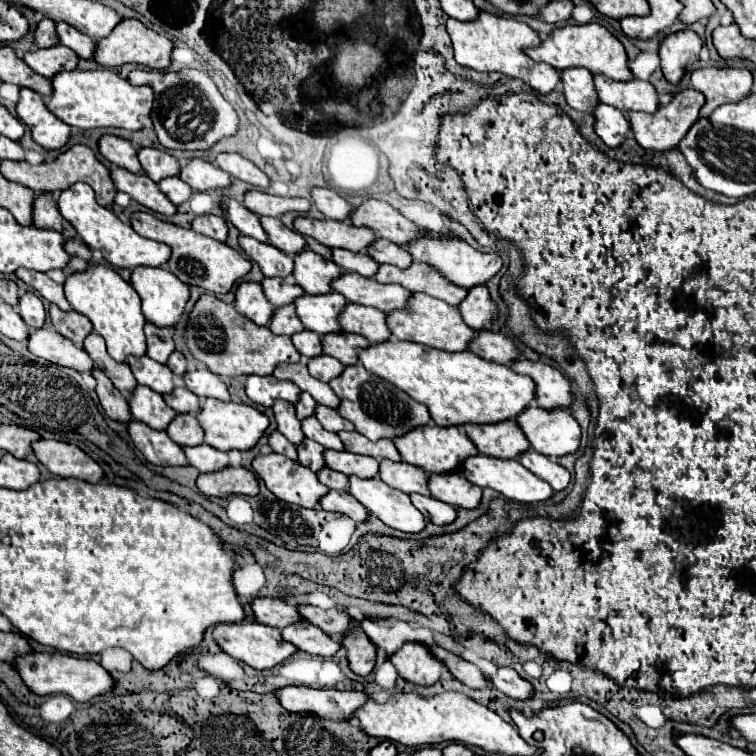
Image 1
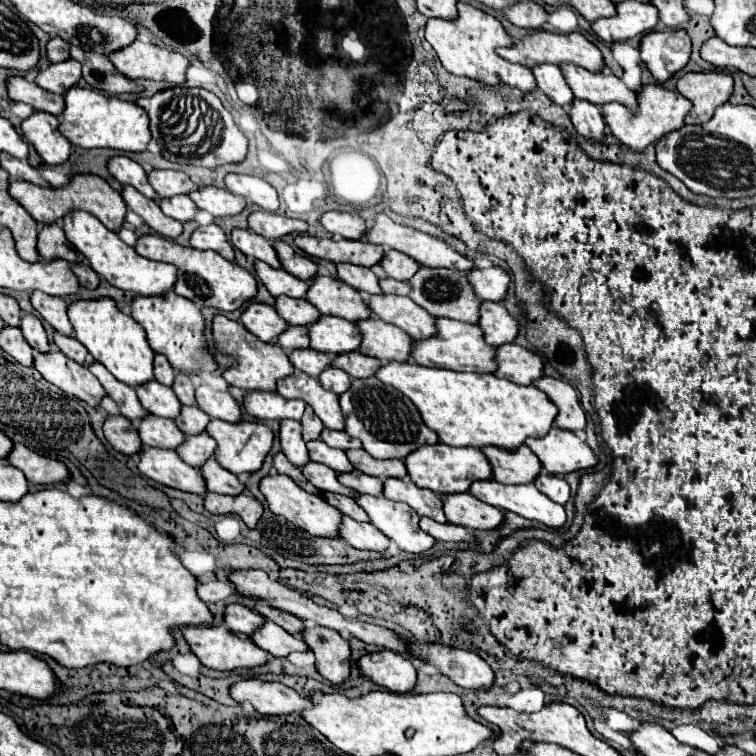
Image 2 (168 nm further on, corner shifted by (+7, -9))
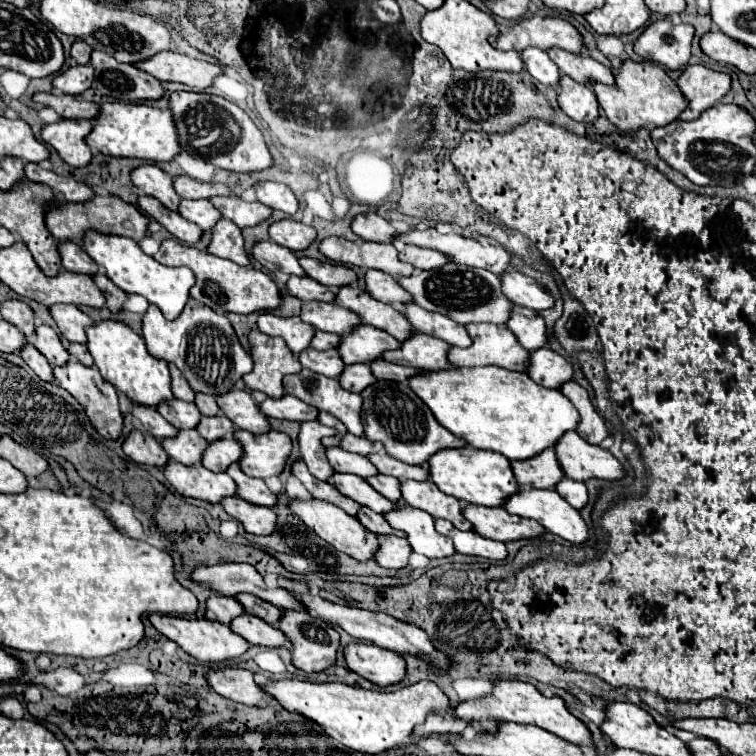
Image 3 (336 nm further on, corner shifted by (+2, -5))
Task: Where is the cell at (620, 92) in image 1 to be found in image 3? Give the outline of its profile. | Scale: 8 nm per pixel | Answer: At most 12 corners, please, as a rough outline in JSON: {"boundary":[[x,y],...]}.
{"boundary":[[559,47],[547,55],[577,83],[613,85],[613,71]]}

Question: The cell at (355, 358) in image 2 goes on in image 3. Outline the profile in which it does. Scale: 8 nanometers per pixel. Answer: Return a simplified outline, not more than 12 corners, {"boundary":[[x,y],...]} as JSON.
{"boundary":[[383,361],[371,363],[373,375],[385,381],[405,381],[419,369]]}

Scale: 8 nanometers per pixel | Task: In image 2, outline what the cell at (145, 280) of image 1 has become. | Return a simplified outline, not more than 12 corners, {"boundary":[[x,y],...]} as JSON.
{"boundary":[[174,291],[136,295],[152,351],[184,373],[216,369],[200,307]]}

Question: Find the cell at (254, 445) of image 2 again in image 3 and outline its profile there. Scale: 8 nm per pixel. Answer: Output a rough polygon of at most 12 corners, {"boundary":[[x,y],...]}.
{"boundary":[[237,429],[239,463],[259,479],[281,475],[291,455],[289,435],[261,437]]}

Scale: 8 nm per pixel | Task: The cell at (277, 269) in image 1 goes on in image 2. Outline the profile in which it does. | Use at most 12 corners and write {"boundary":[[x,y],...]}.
{"boundary":[[254,261],[266,289],[276,295],[304,297],[308,283],[284,269]]}

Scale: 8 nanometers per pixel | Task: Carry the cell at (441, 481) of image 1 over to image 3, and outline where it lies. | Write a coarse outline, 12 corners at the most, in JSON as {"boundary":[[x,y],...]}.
{"boundary":[[467,505],[463,515],[487,539],[537,539],[545,529],[503,507]]}

